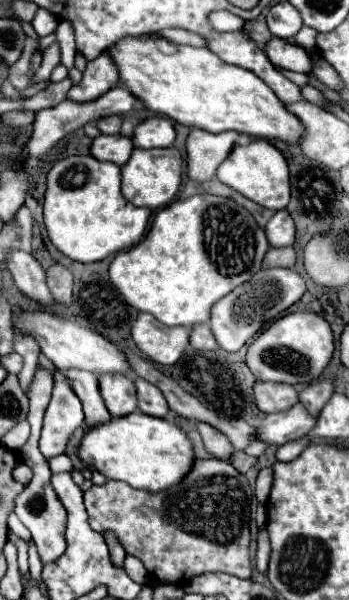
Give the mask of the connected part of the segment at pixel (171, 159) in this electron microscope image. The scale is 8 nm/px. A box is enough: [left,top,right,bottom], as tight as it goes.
[122,147,182,209]

